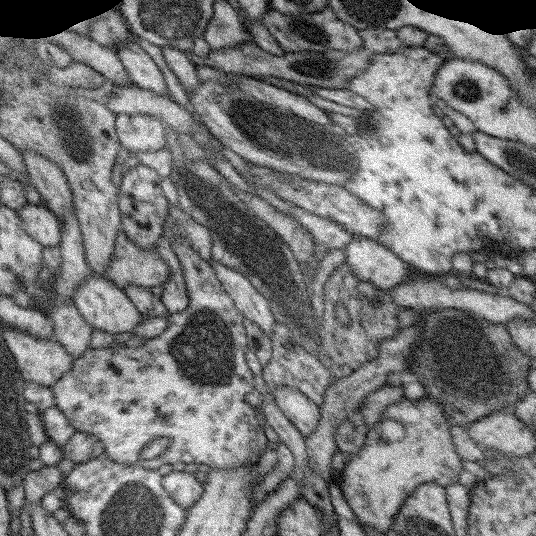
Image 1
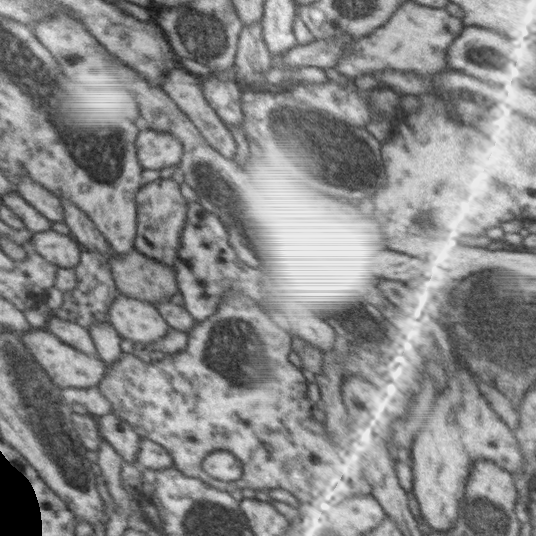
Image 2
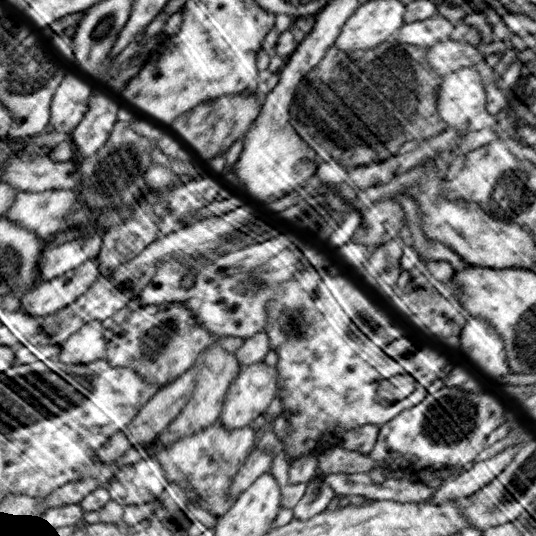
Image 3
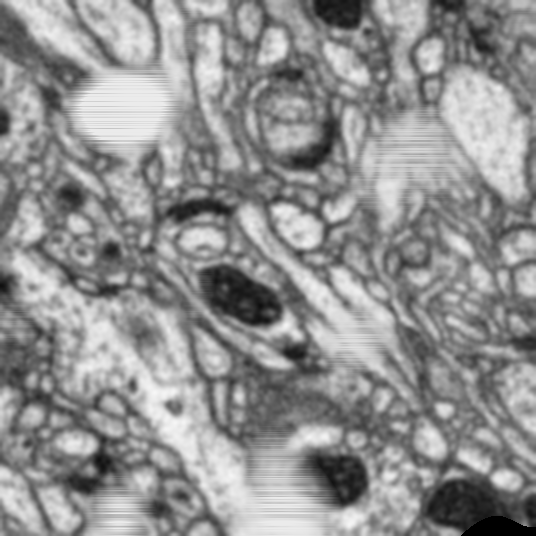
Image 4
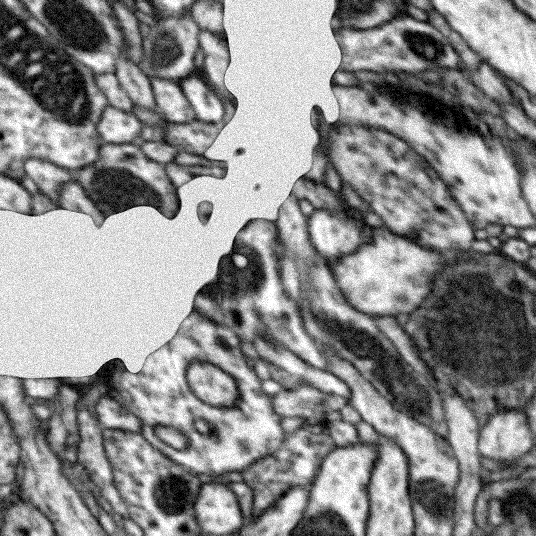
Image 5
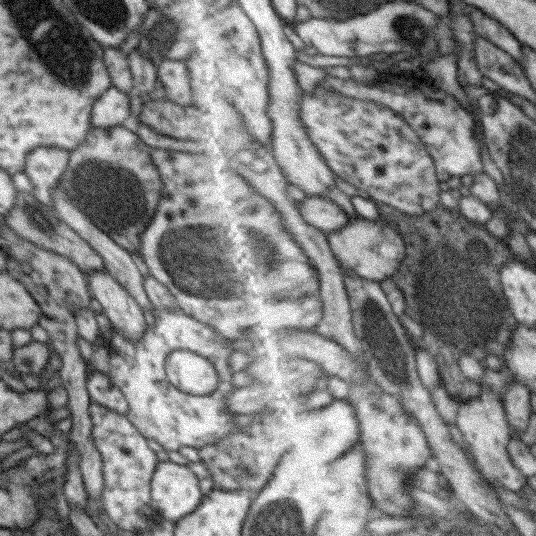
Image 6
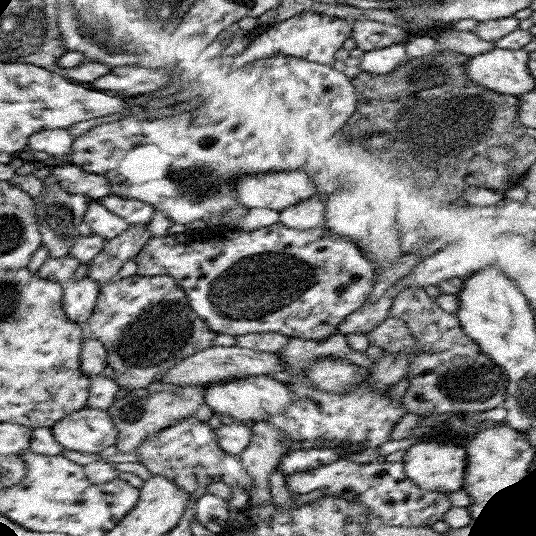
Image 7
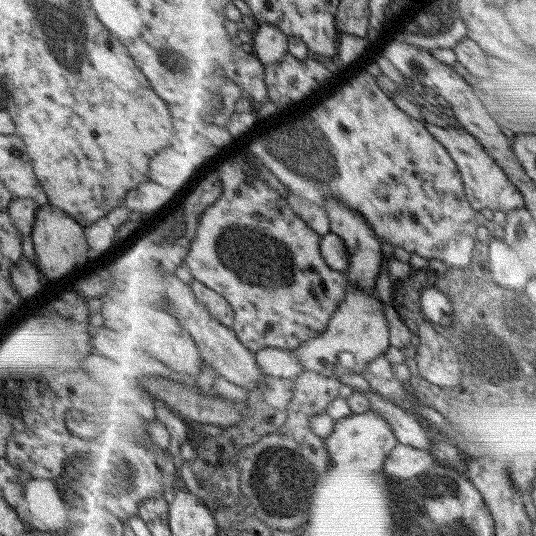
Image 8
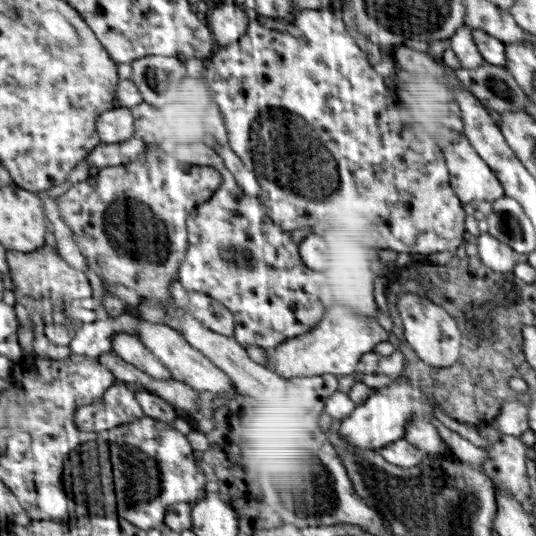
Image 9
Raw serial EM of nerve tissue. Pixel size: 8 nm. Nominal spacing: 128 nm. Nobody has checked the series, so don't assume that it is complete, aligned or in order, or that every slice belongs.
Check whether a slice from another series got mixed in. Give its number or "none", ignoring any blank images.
4

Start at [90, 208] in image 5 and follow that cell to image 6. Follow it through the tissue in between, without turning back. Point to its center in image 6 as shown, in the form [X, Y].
[119, 264]

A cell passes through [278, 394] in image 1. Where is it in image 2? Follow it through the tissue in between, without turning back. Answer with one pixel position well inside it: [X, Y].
[362, 400]

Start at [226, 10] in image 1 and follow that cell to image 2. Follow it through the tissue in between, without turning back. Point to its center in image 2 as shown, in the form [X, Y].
[252, 61]

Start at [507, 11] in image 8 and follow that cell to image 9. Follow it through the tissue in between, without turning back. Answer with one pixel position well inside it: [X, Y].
[531, 15]

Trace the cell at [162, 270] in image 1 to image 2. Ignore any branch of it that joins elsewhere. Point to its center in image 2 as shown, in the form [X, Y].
[133, 275]

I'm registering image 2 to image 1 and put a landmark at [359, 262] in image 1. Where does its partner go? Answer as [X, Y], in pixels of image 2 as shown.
[397, 267]

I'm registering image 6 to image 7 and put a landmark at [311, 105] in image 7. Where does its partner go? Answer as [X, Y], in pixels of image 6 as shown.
[401, 181]

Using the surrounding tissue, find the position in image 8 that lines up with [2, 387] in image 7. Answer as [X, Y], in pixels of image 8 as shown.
[61, 135]

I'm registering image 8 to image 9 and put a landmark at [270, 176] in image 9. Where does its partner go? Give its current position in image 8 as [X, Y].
[285, 173]

